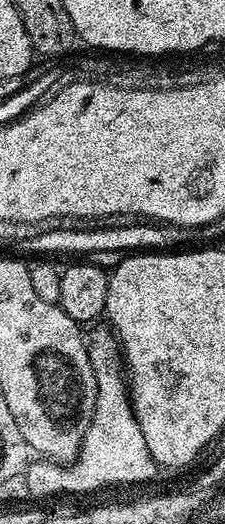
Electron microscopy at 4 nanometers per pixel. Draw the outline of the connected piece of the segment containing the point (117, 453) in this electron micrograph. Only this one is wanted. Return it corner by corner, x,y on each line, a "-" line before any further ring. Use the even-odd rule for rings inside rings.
113,329
98,330
89,335
88,349
90,363
96,376
96,408
92,424
82,441
82,447
74,461
59,464
49,460
31,461
25,474
31,497
37,498
52,494
90,494
105,486
130,486
133,482
150,482
160,473
160,467
148,452
140,424
130,405
128,379
124,373
122,348

